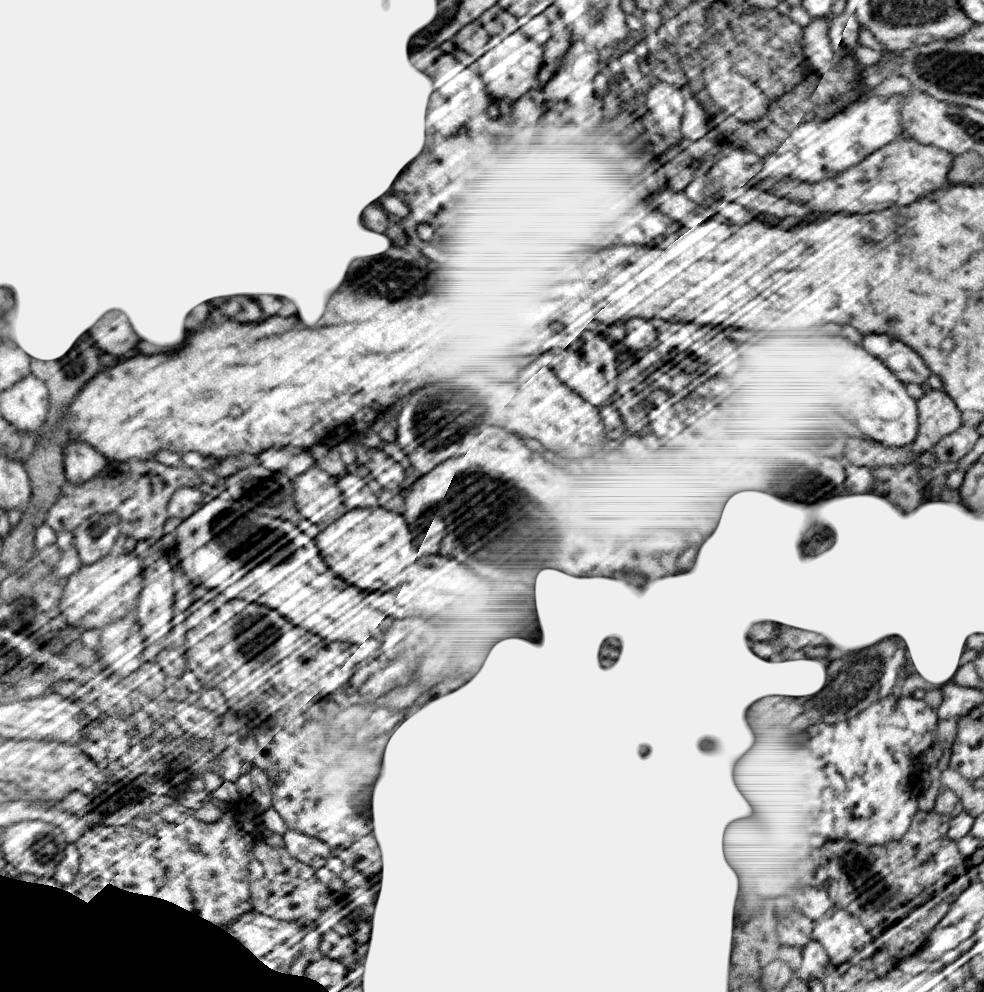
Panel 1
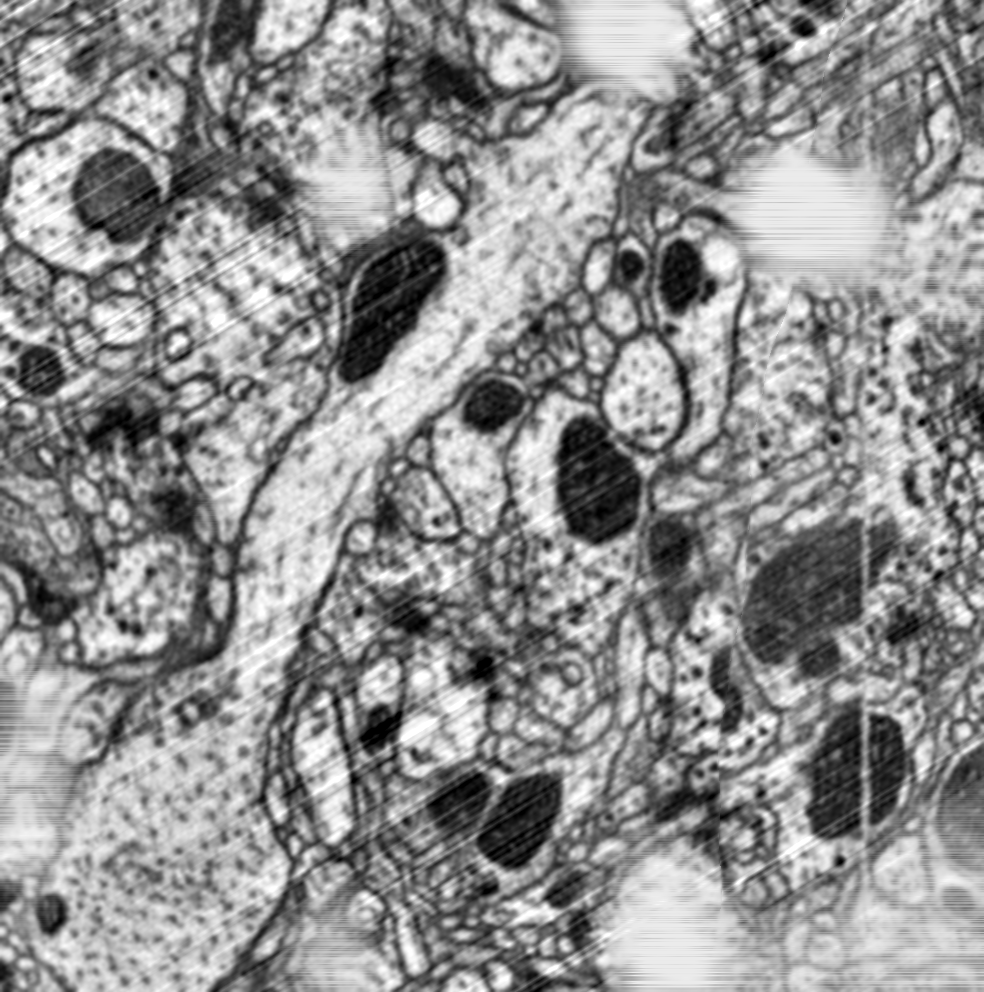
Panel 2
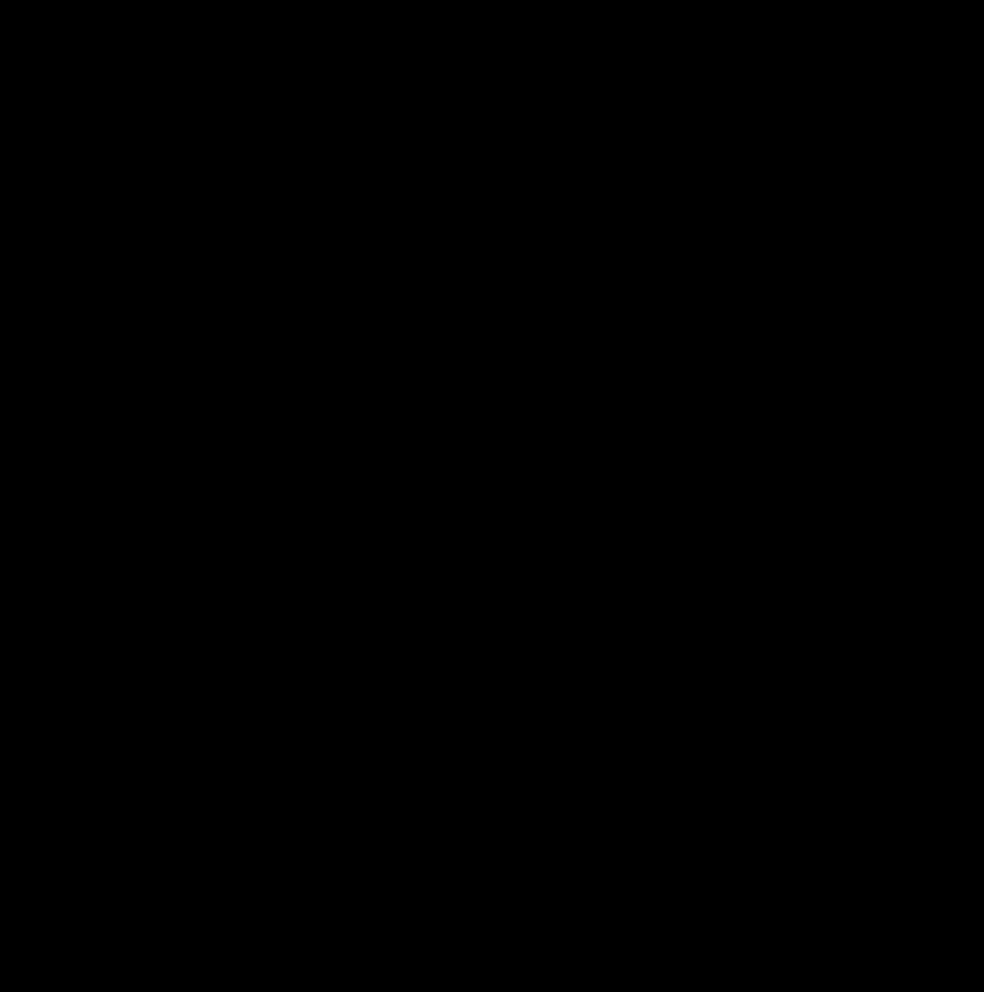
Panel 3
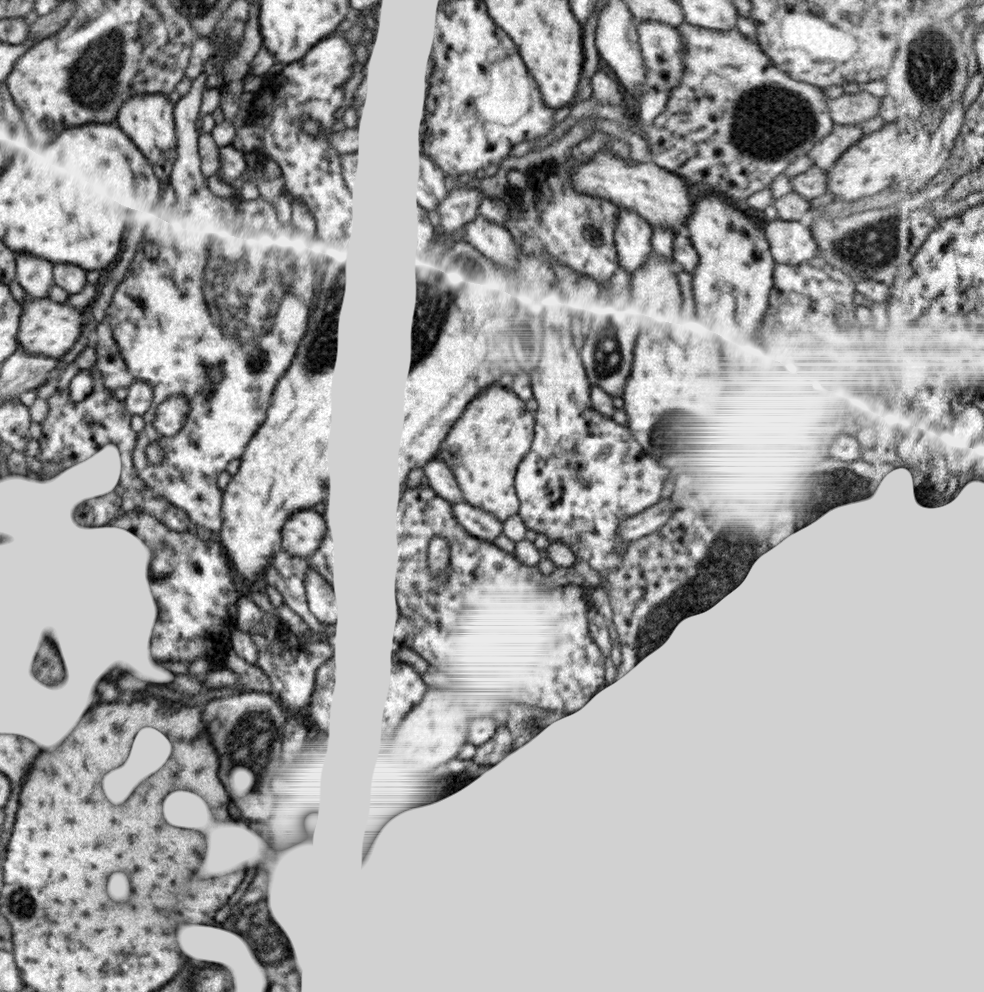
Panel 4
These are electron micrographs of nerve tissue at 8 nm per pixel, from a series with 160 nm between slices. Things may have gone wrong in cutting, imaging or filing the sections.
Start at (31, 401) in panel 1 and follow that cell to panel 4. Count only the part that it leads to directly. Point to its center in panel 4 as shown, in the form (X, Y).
(734, 121)

